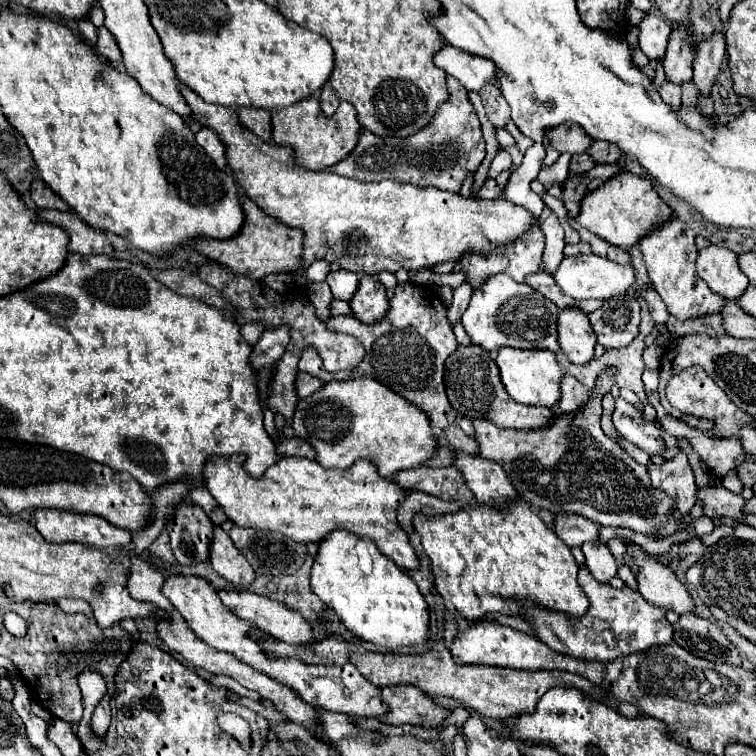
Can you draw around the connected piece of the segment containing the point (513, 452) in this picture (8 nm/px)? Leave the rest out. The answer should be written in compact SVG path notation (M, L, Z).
M604 371L600 375L600 383L594 387L594 399L576 413L556 415L554 421L546 429L534 431L518 431L518 429L500 429L490 421L472 421L476 429L476 441L480 443L480 455L484 459L496 461L512 479L514 487L520 491L522 499L540 509L548 509L556 515L582 515L598 525L612 525L612 527L626 527L642 535L656 535L660 533L660 525L664 525L664 517L672 513L672 497L668 497L662 489L650 485L648 469L636 463L622 447L618 447L612 439L608 439L600 427L602 417L602 397L614 385L614 373Z

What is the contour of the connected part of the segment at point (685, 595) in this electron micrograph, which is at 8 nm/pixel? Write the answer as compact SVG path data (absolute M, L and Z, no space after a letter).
M626 541L628 553L636 557L636 563L640 565L638 573L638 591L642 597L662 609L672 609L678 615L682 613L694 613L694 601L686 589L684 583L676 579L676 575L662 563L654 561L640 545L634 545L632 541Z

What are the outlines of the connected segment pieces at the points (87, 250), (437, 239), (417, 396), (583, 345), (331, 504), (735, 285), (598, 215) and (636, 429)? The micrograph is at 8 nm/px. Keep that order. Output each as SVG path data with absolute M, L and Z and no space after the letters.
M38 209L38 215L44 221L60 225L68 233L68 237L70 237L70 245L68 245L70 253L80 253L80 255L94 255L94 253L98 253L98 255L106 255L110 259L116 259L114 247L110 245L106 233L90 229L72 211L56 211L56 209L42 211L42 209Z
M186 85L180 87L184 101L190 107L192 119L196 119L202 127L210 127L218 133L220 141L226 147L226 161L228 167L234 169L238 183L242 185L244 193L260 205L264 213L282 221L290 227L300 227L304 231L304 265L292 273L292 277L300 277L304 269L316 261L326 259L328 263L338 263L346 271L354 271L360 275L372 275L380 271L396 273L398 269L416 271L420 267L432 267L444 261L456 261L464 253L480 253L486 255L500 245L514 243L516 237L528 231L528 227L536 221L532 213L520 205L506 201L504 197L486 201L486 199L462 199L454 193L440 191L436 187L418 189L416 185L400 183L400 181L380 181L380 183L360 183L348 177L340 177L336 173L324 171L308 171L296 163L294 151L290 147L280 147L276 143L260 141L252 131L240 125L238 111L232 107L212 105L200 99L192 89Z
M406 282L398 284L394 289L394 297L390 299L390 309L386 317L374 325L360 323L354 315L340 315L330 317L328 329L336 333L354 335L364 345L364 359L362 363L352 371L336 371L328 373L322 365L320 355L306 347L306 351L300 357L300 371L306 371L322 381L334 381L334 379L356 379L356 377L372 377L386 387L394 389L394 393L400 393L410 403L418 405L432 425L436 429L446 429L454 423L456 411L446 399L444 391L444 361L452 351L456 351L458 343L452 333L452 325L446 317L446 307L440 301L429 301L429 292L424 287Z
M564 309L558 315L558 343L566 359L574 365L586 365L596 347L596 335L588 315L580 309Z
M242 455L232 457L212 457L204 467L206 483L204 487L216 497L228 519L238 527L252 527L252 529L264 529L264 531L278 531L286 537L292 537L300 543L322 543L330 531L344 529L358 537L372 537L378 549L392 557L394 563L402 569L418 569L420 561L418 555L400 527L396 519L398 507L404 503L406 489L402 489L396 481L384 479L376 473L376 465L372 465L366 459L358 459L350 469L324 469L320 463L302 459L302 457L282 457L276 465L268 467L264 473L264 479L254 479L242 469Z
M710 245L702 249L696 269L708 287L724 299L738 299L748 285L748 277L738 267L738 255L726 247Z
M622 171L610 181L606 181L600 189L588 193L582 201L582 211L576 221L586 227L590 233L598 235L610 245L630 249L634 247L644 235L650 235L654 229L670 221L672 209L660 199L656 189L652 187L650 179L644 175L634 175L630 171Z
M622 397L616 399L616 411L612 415L616 431L634 443L636 447L644 449L648 455L664 455L664 439L660 435L660 429L646 421L640 411L636 411L630 403L626 403Z

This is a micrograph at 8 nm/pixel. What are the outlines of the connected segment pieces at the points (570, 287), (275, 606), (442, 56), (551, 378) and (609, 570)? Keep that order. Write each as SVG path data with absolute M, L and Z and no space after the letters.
M590 253L590 255L578 255L578 257L564 257L558 271L554 273L554 279L558 287L574 299L612 299L612 297L626 295L626 291L632 289L636 281L636 271L632 263L618 265Z
M218 591L222 603L232 611L236 613L240 619L246 619L246 621L252 621L260 631L268 633L270 637L278 639L278 641L284 641L284 643L290 643L290 645L308 645L308 643L314 643L314 635L312 635L312 629L308 625L308 621L304 621L304 617L300 617L300 613L284 607L282 603L278 601L272 601L268 597L260 597L256 593L248 593L248 591Z
M446 45L434 55L434 63L456 77L468 91L480 91L486 83L496 83L496 65L492 61Z
M502 347L496 357L496 365L500 367L502 383L506 385L506 391L516 403L522 405L534 405L534 407L554 407L560 401L560 381L562 381L562 369L556 361L556 355L552 351L528 351L528 349L512 349Z
M596 541L584 543L582 553L586 557L586 567L590 569L590 573L594 575L596 581L608 583L616 575L618 565L616 565L610 549L604 543L596 543Z

